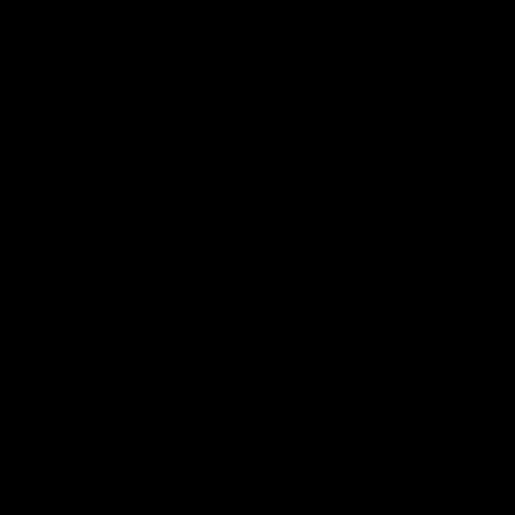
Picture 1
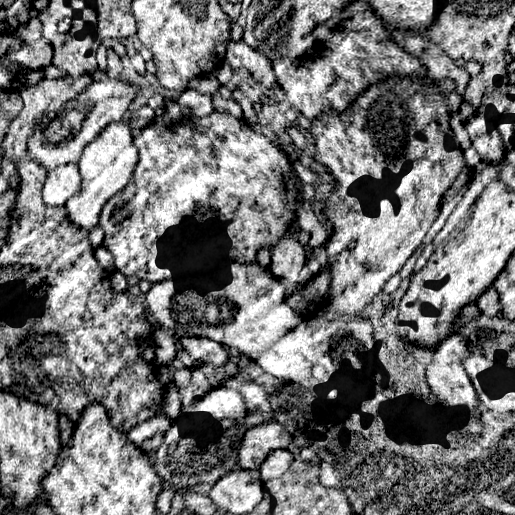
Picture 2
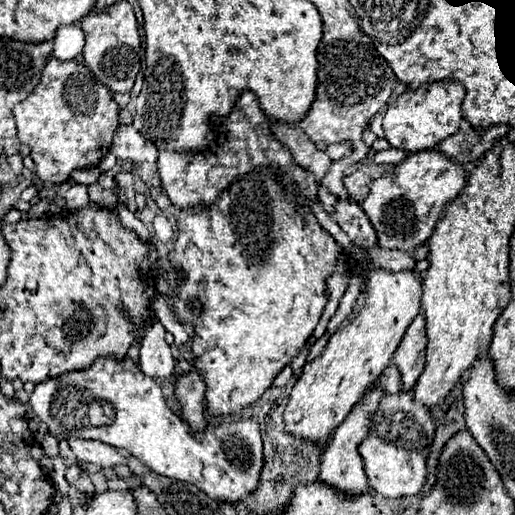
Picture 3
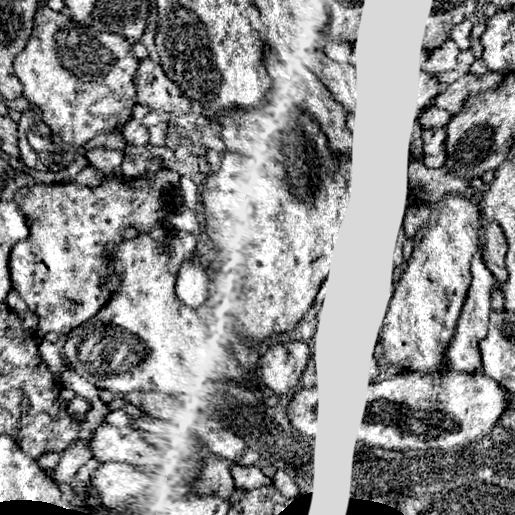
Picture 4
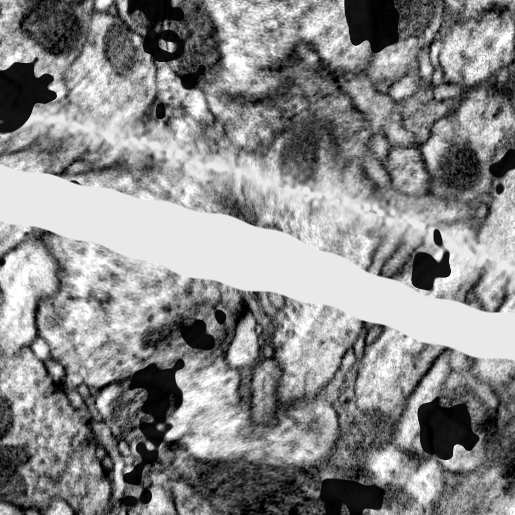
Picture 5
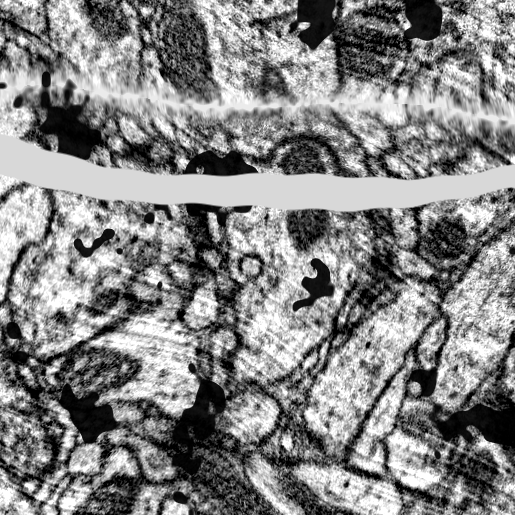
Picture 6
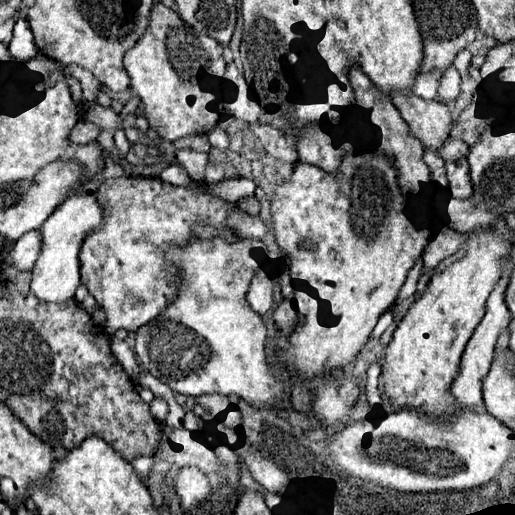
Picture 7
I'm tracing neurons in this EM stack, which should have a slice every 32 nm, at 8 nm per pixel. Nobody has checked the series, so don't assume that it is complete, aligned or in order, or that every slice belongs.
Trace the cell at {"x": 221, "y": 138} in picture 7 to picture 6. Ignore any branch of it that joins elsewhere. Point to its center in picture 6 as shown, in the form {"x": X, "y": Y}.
{"x": 161, "y": 119}

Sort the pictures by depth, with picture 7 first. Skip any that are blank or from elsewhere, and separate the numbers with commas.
7, 4, 6, 5, 3, 2

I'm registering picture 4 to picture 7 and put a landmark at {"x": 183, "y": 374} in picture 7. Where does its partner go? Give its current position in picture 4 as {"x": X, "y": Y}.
{"x": 113, "y": 372}

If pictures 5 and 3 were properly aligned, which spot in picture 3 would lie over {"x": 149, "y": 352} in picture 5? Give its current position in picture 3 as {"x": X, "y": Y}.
{"x": 69, "y": 347}

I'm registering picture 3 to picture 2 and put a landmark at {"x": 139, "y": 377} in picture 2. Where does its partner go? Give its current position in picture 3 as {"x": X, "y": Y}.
{"x": 29, "y": 475}

